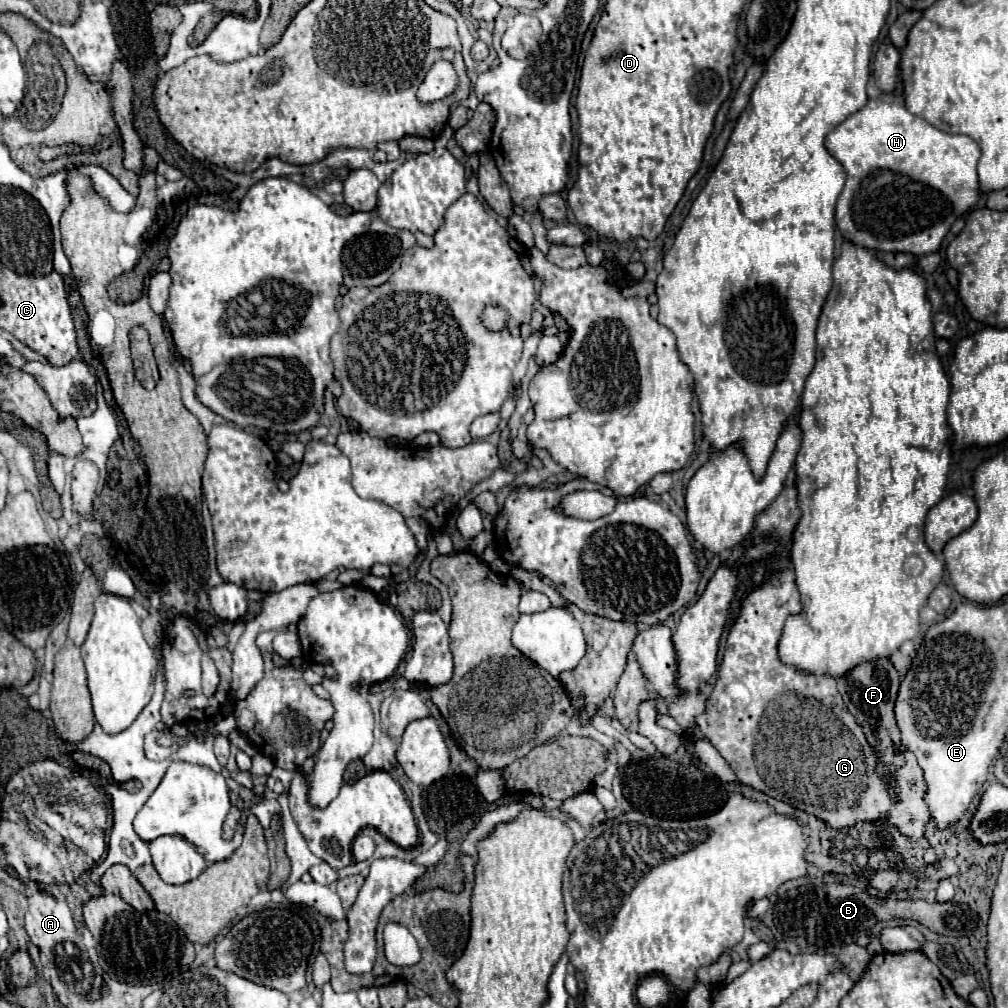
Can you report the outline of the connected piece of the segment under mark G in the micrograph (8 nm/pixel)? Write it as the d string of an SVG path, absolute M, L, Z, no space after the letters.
M792 571L770 577L768 583L754 589L746 597L738 621L728 633L728 645L722 657L714 693L708 699L708 709L696 719L698 729L710 739L710 743L728 761L728 765L736 771L738 779L744 785L754 787L778 801L784 801L794 809L814 815L830 829L840 831L860 821L874 823L876 817L884 817L884 813L888 813L888 817L892 817L888 825L894 825L910 841L920 841L932 815L928 813L928 803L924 801L928 785L924 785L924 773L920 773L916 755L904 749L904 757L908 757L906 767L910 771L896 769L892 785L884 785L884 781L876 777L876 757L872 757L872 747L868 745L868 739L864 737L860 725L856 725L854 717L848 713L836 689L834 677L804 673L780 661L778 641L782 637L784 621L790 615L798 615L800 611L802 603Z

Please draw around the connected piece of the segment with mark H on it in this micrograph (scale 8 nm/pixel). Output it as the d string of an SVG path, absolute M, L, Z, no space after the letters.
M880 95L870 99L864 109L850 115L826 137L828 153L844 167L846 185L836 205L836 225L844 241L880 251L880 253L912 253L916 257L936 253L942 247L952 223L980 201L980 185L976 165L980 145L968 135L952 135L936 129L928 121L906 109L904 95Z

